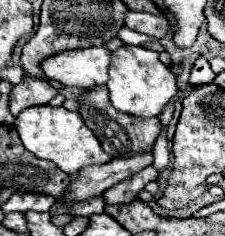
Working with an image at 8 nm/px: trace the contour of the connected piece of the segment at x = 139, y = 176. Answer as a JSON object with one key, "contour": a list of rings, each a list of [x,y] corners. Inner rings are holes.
{"contour":[[[147,166],[141,172],[137,172],[135,176],[127,178],[121,184],[115,184],[107,192],[103,192],[103,198],[107,204],[127,204],[137,198],[137,194],[145,188],[147,182],[157,180],[157,176],[159,176],[159,172],[153,166]]]}

